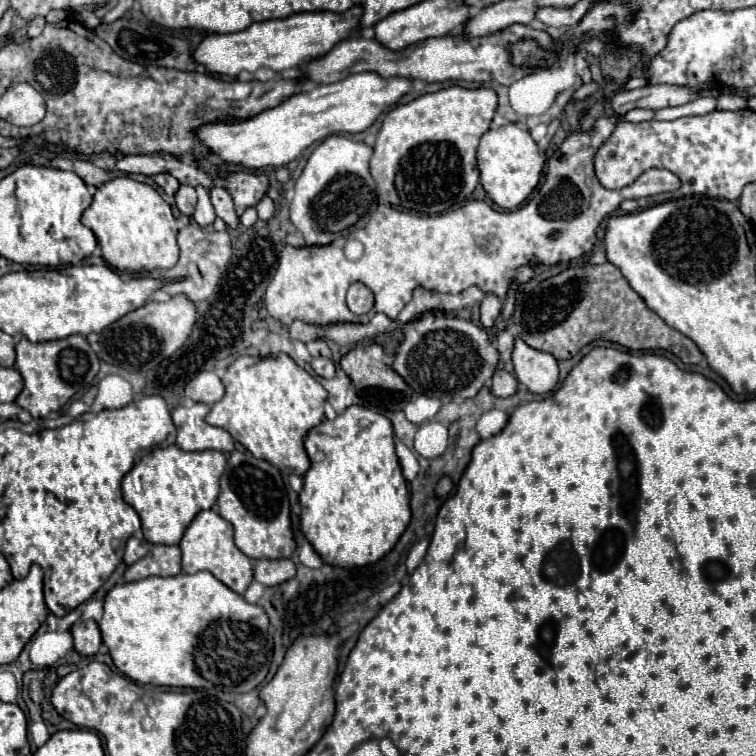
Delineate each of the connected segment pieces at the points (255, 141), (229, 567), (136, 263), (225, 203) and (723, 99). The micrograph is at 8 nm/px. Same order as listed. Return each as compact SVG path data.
M359 72L339 80L335 84L323 84L313 90L301 92L279 104L277 108L265 110L255 118L241 122L219 122L201 126L197 136L211 148L213 154L225 162L233 162L247 168L285 166L295 160L307 146L329 134L357 134L367 130L379 114L389 106L397 104L413 88L413 80L403 76L383 78L375 72Z
M203 510L193 518L193 522L187 526L181 538L179 548L183 552L183 572L187 574L209 570L215 578L219 578L225 586L229 586L237 594L243 594L247 586L253 582L251 560L235 546L233 526L215 510Z
M119 176L113 178L105 184L101 184L93 196L91 206L83 212L81 222L93 230L93 234L97 236L97 242L103 250L103 258L109 266L113 266L119 272L151 272L155 268L171 268L175 266L177 258L179 258L179 246L177 246L177 224L171 212L171 206L161 198L161 194L151 188L149 184L137 182L133 178L127 176Z
M211 188L209 194L211 194L211 202L213 202L213 206L215 206L217 216L219 216L229 228L237 228L237 226L239 226L239 216L235 214L231 196L229 196L223 188Z
M720 94L717 97L718 110L744 110L747 100L735 95Z

